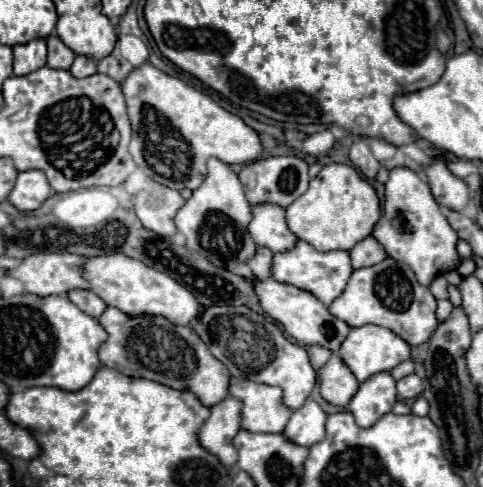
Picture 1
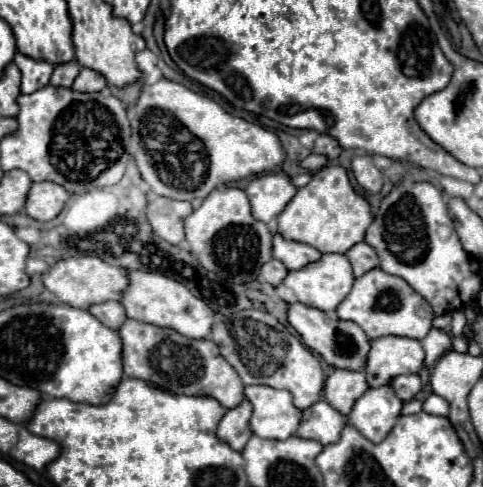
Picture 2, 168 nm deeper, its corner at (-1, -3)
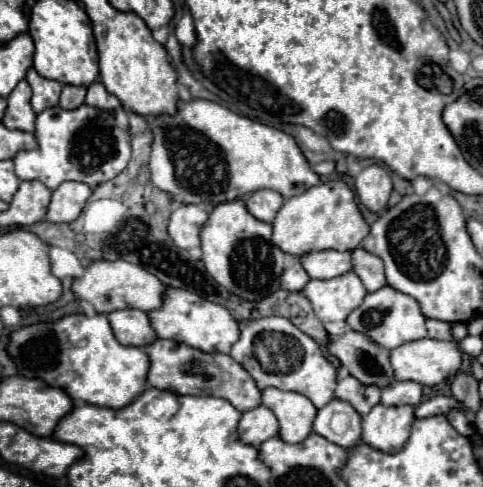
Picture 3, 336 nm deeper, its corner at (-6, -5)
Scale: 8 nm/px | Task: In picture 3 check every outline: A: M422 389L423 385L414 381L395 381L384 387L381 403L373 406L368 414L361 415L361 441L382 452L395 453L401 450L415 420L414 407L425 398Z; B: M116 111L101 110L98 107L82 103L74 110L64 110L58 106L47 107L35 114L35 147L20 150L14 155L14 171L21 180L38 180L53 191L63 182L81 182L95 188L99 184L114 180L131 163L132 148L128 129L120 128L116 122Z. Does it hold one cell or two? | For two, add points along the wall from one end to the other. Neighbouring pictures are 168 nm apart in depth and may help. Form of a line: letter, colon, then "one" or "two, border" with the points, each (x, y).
A: two, border (381, 403), (386, 405), (407, 403), (413, 407)
B: one

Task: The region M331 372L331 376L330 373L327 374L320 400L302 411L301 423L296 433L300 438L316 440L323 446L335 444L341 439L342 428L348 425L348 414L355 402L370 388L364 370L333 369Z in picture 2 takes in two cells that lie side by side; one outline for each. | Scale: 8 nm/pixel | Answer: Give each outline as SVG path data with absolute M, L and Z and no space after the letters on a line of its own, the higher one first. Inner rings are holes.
M333 369L331 372L331 376L327 374L321 398L341 414L348 415L355 402L370 388L365 372L344 369Z
M320 398L313 406L302 411L296 436L327 446L341 439L345 425L348 425L348 415L341 414L324 398Z

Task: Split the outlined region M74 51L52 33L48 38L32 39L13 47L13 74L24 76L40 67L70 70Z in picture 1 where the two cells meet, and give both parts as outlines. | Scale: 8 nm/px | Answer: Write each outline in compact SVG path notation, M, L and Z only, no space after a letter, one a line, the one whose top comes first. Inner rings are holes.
M55 33L45 38L45 41L47 42L47 66L51 69L70 70L75 59L74 51L71 51Z
M45 38L32 39L13 47L13 74L24 76L47 66L47 42Z

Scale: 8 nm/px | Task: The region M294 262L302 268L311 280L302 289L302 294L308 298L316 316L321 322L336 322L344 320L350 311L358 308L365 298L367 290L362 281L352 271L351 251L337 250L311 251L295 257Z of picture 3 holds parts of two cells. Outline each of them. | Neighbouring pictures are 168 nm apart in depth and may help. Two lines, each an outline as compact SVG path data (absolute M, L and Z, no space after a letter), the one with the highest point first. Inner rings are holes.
M311 251L293 260L302 265L310 279L327 280L352 271L351 251Z
M348 271L346 274L327 280L311 279L301 292L308 298L316 316L321 322L336 322L336 320L344 320L344 318L350 315L350 311L360 306L367 290L354 271Z

